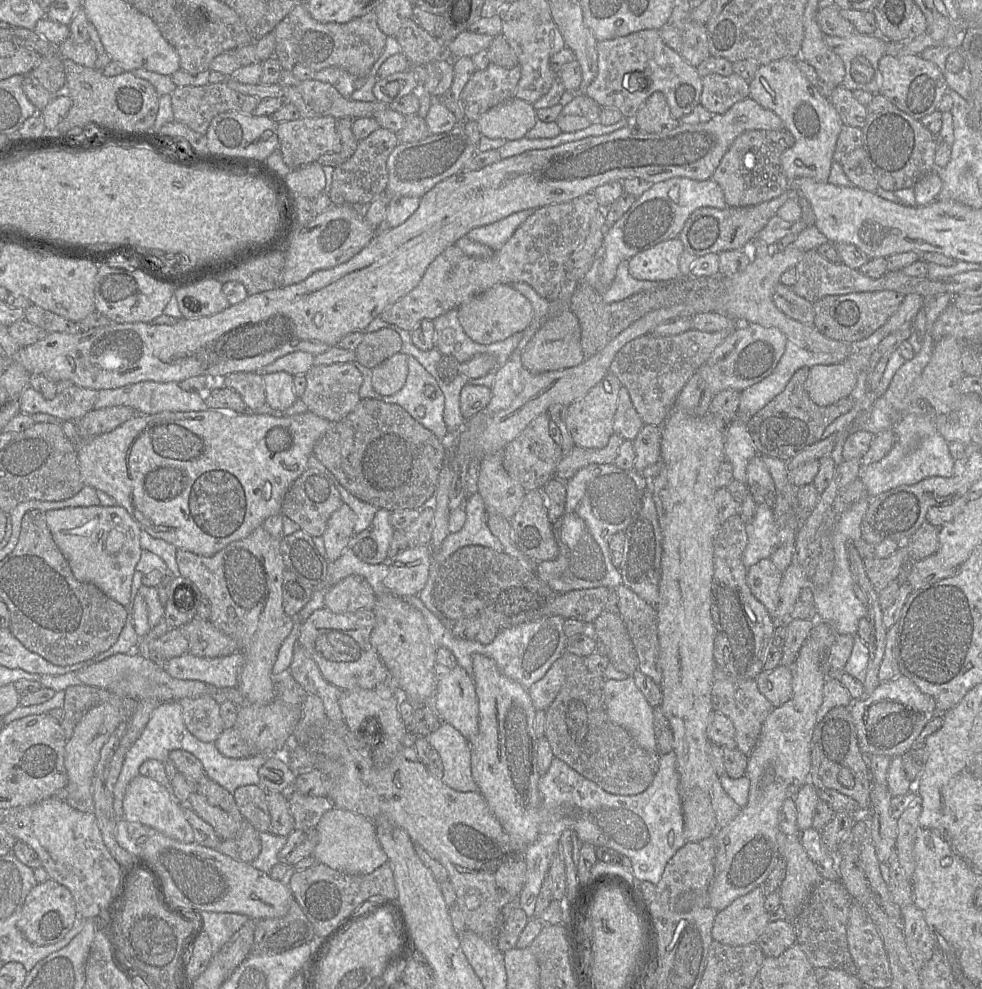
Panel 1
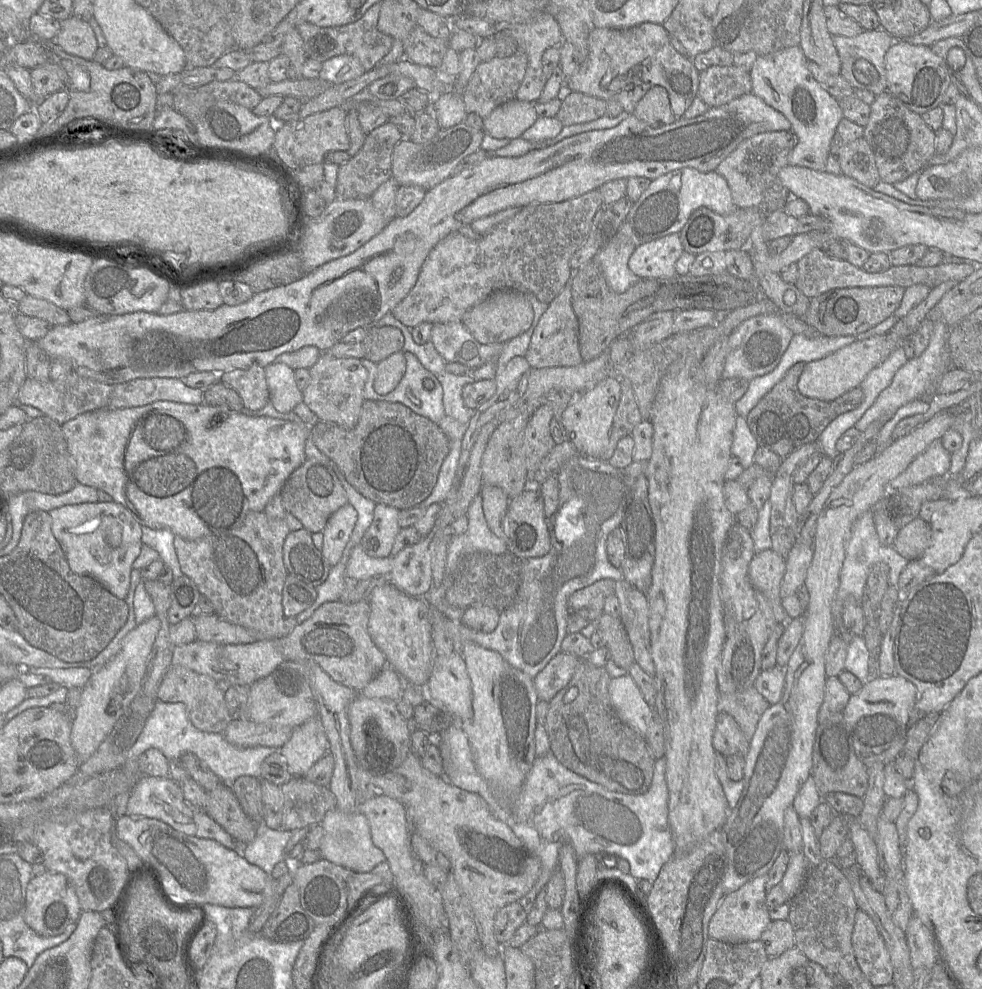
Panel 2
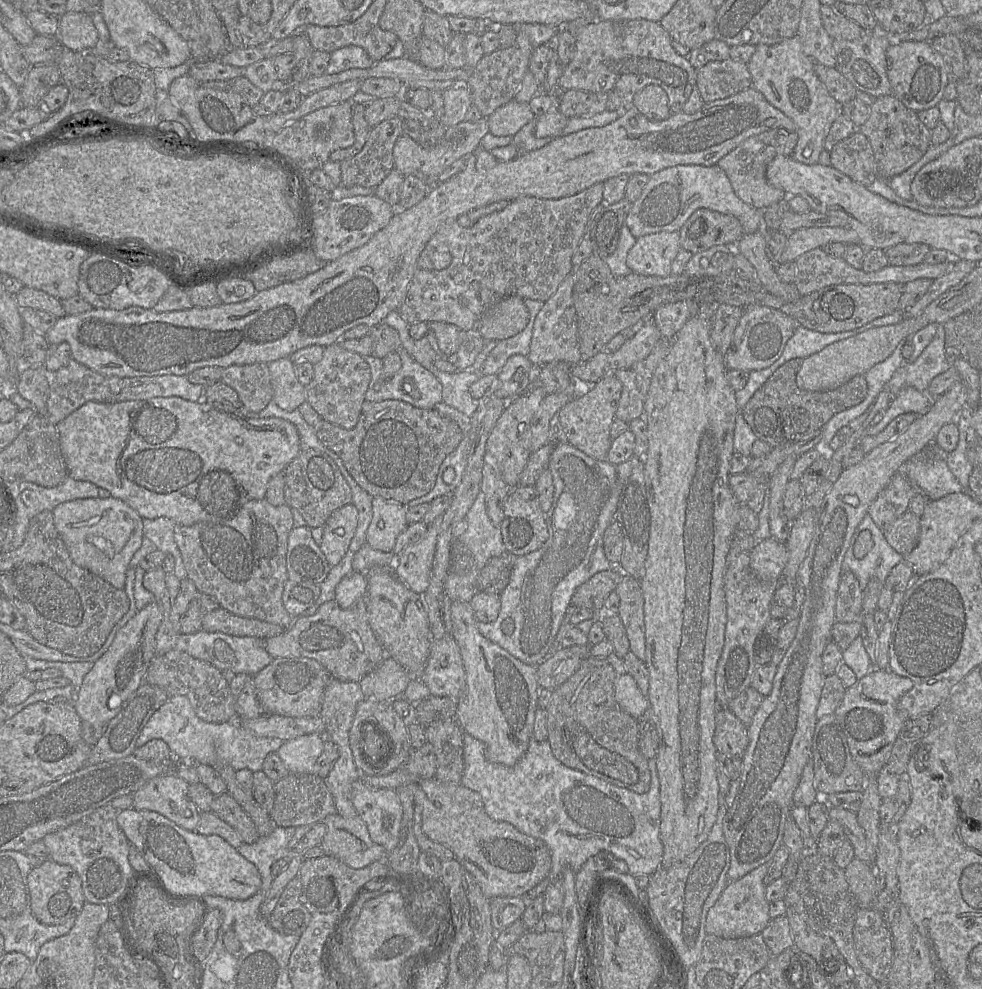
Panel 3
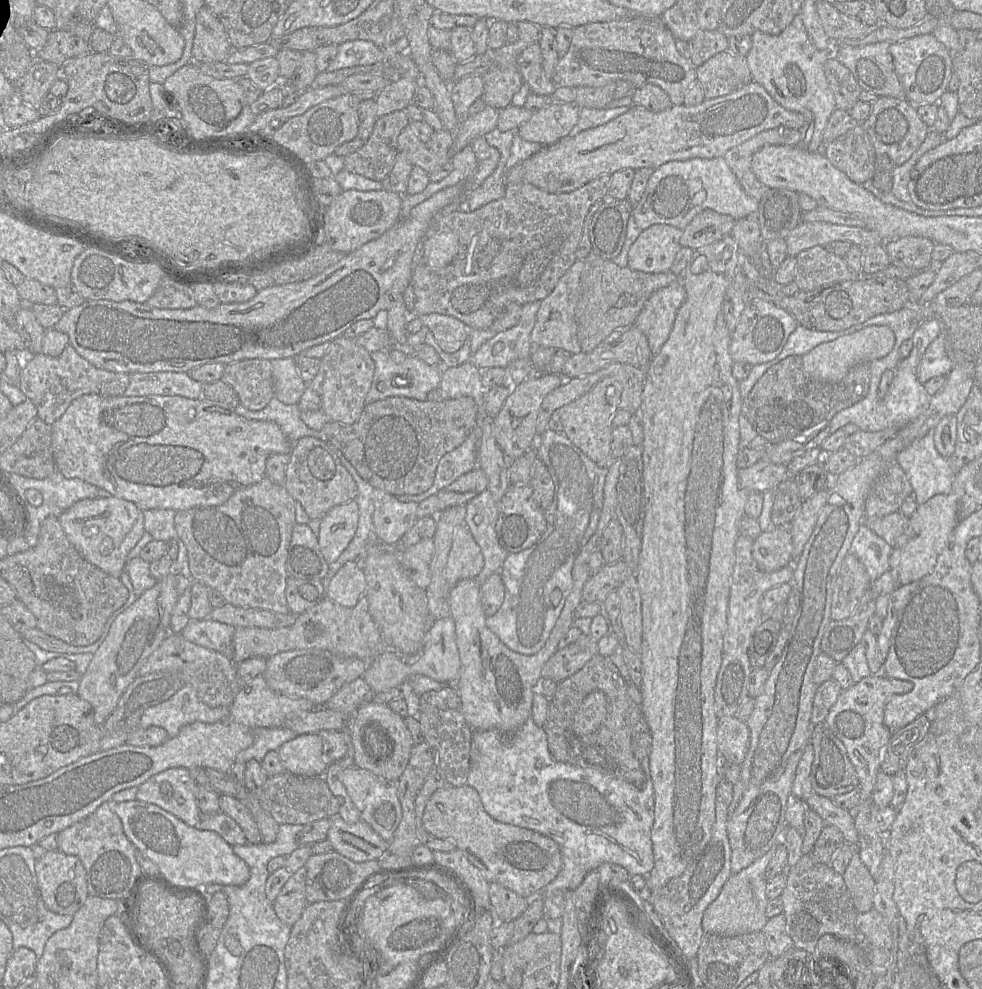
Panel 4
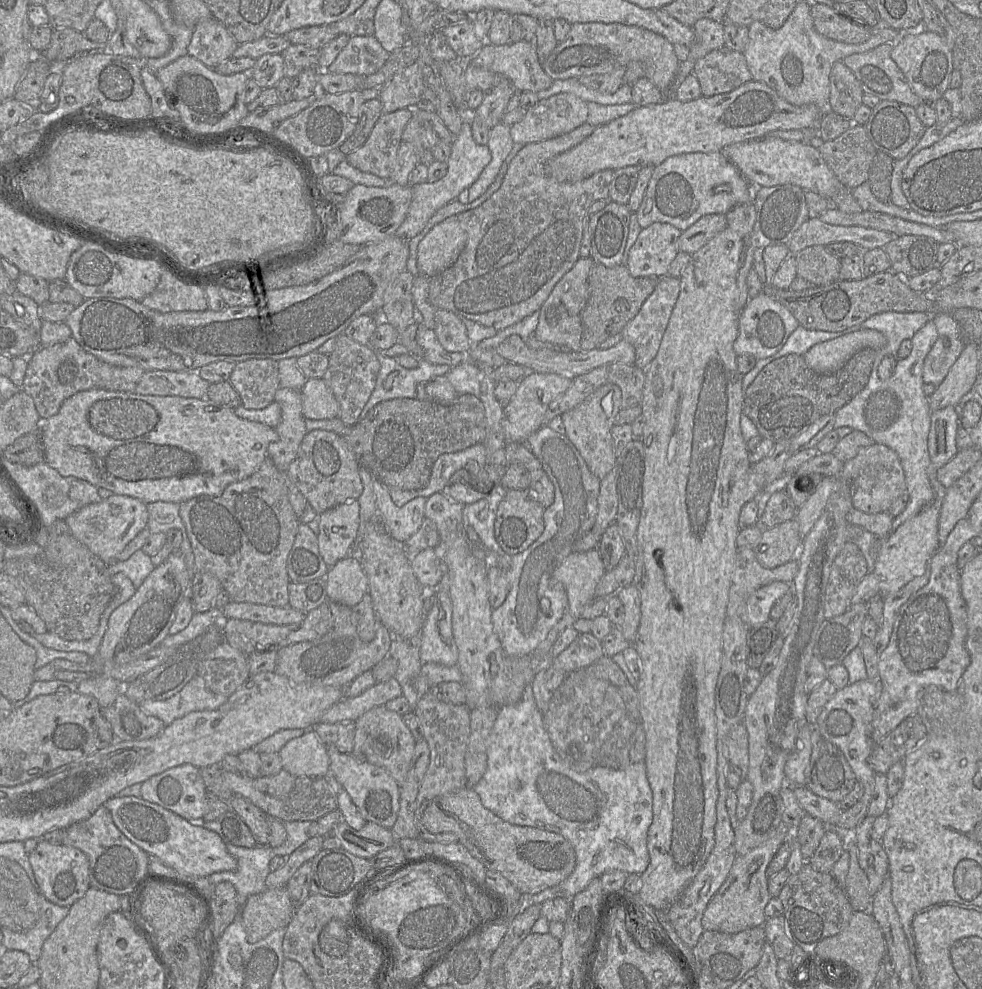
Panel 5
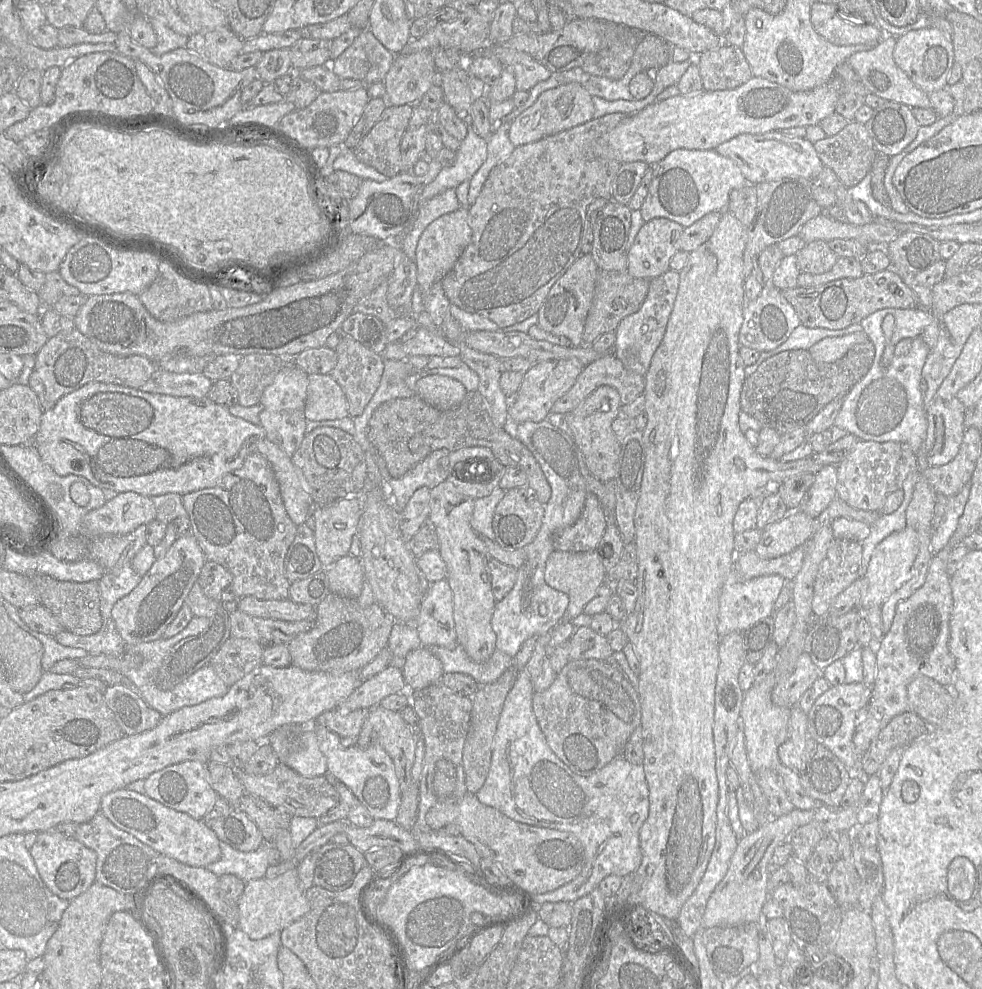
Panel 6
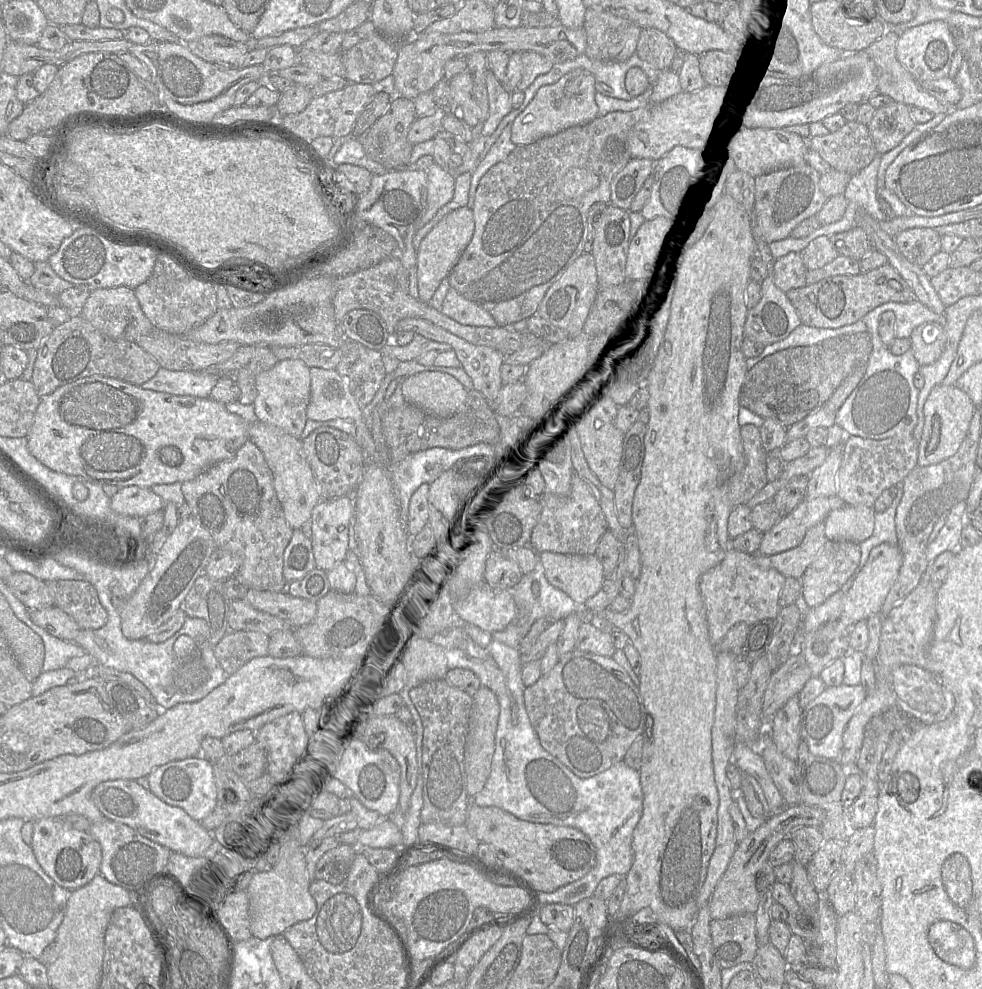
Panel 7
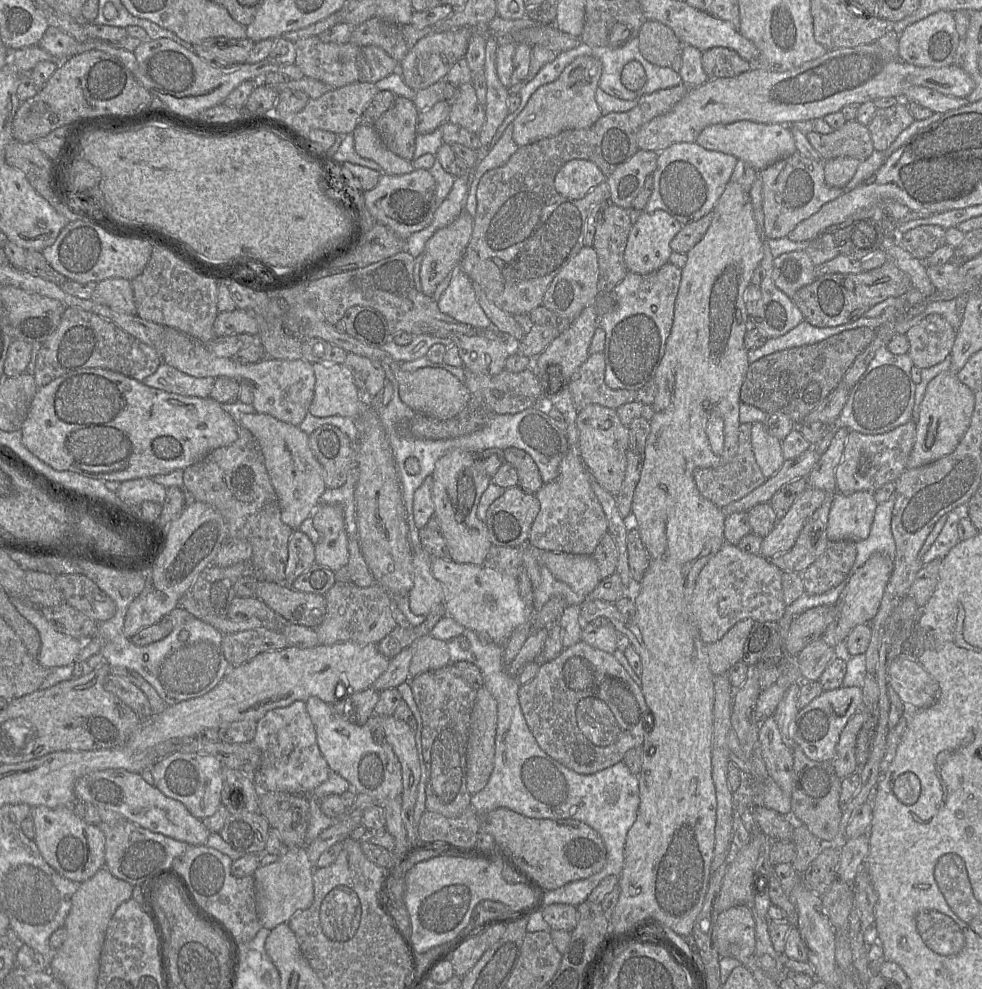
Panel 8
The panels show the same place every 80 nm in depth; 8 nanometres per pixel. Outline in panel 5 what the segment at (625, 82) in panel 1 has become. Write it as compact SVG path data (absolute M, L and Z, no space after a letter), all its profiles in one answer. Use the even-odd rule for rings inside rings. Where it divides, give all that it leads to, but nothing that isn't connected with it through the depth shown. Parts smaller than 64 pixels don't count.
M575 23L572 24L565 41L558 42L552 53L543 61L542 68L553 80L566 80L610 73L618 68L627 67L632 61L639 61L645 69L645 77L650 80L660 91L668 93L674 84L678 73L679 63L674 46L663 36L641 27L624 25L621 23Z

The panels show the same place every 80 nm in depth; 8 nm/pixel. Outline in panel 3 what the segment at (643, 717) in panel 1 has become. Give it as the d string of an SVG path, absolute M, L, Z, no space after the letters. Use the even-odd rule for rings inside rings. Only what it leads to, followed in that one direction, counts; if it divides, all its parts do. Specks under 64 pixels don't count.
M626 673L618 676L614 683L615 699L623 711L639 719L648 709L649 701L638 688L634 678Z

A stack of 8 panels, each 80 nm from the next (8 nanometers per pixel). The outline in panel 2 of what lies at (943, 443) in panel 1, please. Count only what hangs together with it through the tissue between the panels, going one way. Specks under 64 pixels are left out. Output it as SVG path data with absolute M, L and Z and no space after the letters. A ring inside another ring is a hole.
M936 439L888 483L888 489L904 488L946 476L949 474L950 463L951 453L943 447L941 439Z

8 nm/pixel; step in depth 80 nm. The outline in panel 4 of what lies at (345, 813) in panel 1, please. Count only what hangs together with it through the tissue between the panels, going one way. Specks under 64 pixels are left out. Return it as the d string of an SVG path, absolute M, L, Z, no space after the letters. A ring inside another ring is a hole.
M339 815L331 819L328 841L334 851L354 862L377 860L390 844L362 820L348 824Z

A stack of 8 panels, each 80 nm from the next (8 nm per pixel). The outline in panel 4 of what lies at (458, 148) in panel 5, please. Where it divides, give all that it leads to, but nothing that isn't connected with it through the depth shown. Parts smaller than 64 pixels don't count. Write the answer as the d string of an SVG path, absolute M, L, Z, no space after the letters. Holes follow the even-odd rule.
M471 145L466 146L451 158L453 170L439 182L430 182L420 193L403 194L401 218L407 217L416 205L427 200L434 193L457 184L467 184L467 190L478 186L491 175L497 167L500 153L494 147L489 147L489 157L478 160Z

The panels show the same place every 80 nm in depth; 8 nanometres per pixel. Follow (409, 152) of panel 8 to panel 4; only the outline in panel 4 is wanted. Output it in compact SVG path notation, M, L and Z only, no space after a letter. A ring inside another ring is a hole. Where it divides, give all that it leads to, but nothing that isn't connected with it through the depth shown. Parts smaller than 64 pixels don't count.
M402 110L378 117L365 145L344 157L344 169L382 181L392 170L398 154L398 136L409 123L410 119Z

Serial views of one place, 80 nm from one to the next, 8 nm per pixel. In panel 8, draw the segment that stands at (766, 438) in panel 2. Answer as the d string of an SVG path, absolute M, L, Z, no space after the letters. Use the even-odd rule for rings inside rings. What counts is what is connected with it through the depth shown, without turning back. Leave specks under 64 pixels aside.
M861 327L843 331L815 344L764 356L750 364L740 390L740 400L768 414L782 412L798 425L841 383L856 357L874 337L874 330Z

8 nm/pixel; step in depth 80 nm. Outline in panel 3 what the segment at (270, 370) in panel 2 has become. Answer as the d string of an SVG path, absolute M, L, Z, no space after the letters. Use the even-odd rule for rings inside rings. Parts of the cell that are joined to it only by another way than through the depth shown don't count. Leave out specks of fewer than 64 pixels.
M287 357L268 364L273 401L282 409L292 411L306 401L306 386L298 380L295 365Z

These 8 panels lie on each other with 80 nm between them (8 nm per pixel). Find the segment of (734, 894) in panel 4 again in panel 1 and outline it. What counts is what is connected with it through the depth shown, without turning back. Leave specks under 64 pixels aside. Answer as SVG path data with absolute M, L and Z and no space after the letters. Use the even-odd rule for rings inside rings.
M759 886L718 911L712 927L712 938L731 946L755 943L769 923L763 887Z

